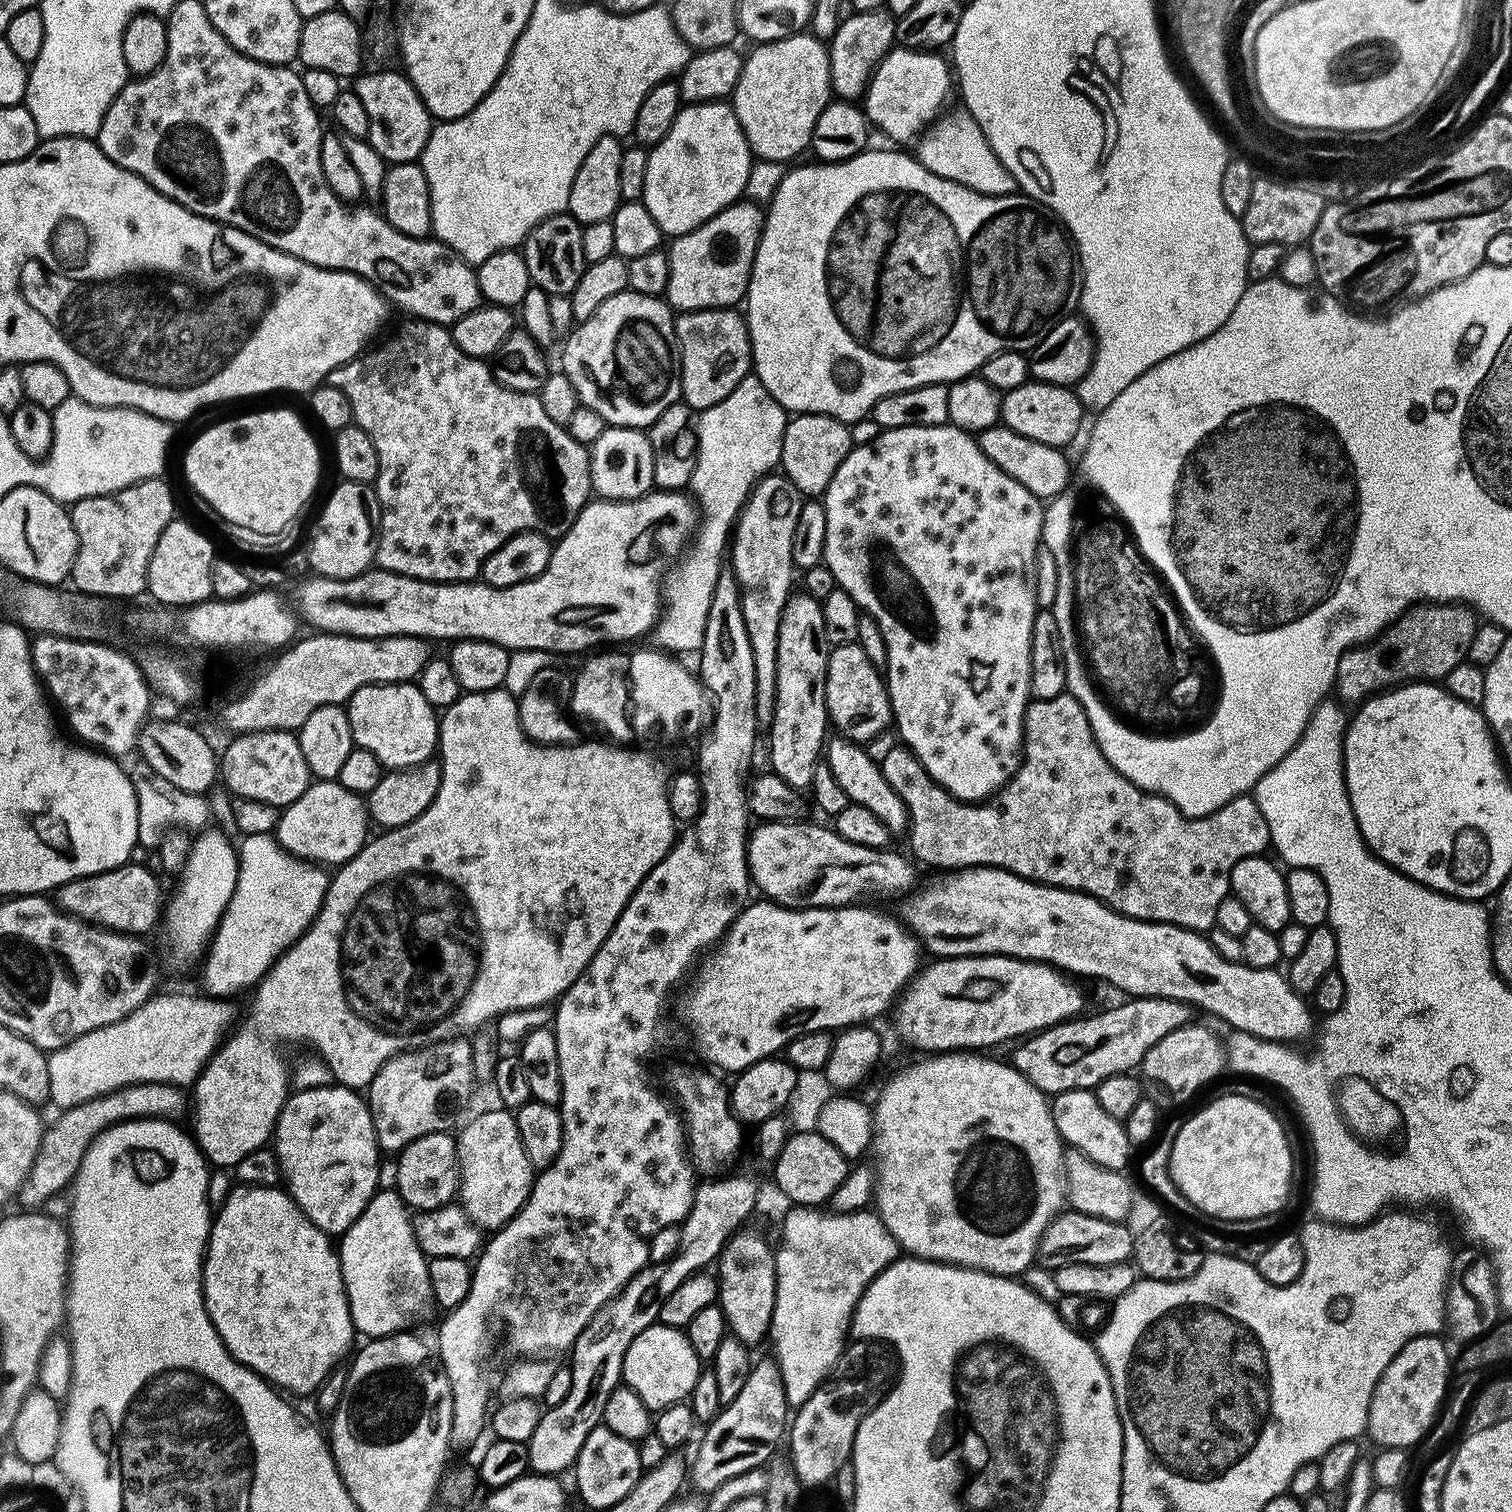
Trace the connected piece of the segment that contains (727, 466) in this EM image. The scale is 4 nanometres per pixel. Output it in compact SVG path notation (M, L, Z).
M754 374L742 378L742 382L738 382L722 402L699 413L695 421L698 446L690 492L702 519L686 559L663 585L662 615L650 633L651 643L657 649L672 654L699 653L704 641L706 618L710 614L710 598L726 560L726 549L736 518L756 481L779 465L782 438L789 419L789 413Z

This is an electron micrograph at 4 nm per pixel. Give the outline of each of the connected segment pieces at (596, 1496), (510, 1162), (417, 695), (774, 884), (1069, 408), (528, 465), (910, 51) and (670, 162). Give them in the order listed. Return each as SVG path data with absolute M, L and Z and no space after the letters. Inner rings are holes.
M599 1426L586 1438L574 1463L576 1488L580 1496L592 1508L605 1510L626 1497L640 1480L642 1467L637 1445L626 1438L618 1438L614 1430Z
M495 1107L478 1113L458 1132L456 1142L460 1155L458 1200L481 1230L495 1230L508 1224L528 1201L534 1179L534 1169L522 1146L515 1115L503 1107Z
M415 683L362 686L347 702L352 742L370 750L385 770L413 768L437 755L440 722L437 709L426 702L426 694Z
M797 818L792 820L769 820L760 822L751 829L748 838L748 874L753 885L756 884L761 888L763 895L771 900L773 904L783 904L785 908L842 908L845 906L855 905L863 896L896 896L895 898L903 898L917 887L916 868L907 855L903 856L900 852L892 852L888 848L871 848L870 846L858 846L854 842L850 842L846 838L842 838L831 827L823 828L820 824L803 824L804 820Z
M1032 380L1003 393L1000 401L1000 418L1007 428L1018 430L1025 438L1034 438L1034 442L1046 442L1046 446L1061 450L1067 449L1067 444L1079 434L1084 416L1086 409L1072 388L1043 384L1040 380Z
M415 318L407 322L409 324L402 325L385 344L377 343L371 350L365 350L350 362L335 368L326 383L342 390L342 394L350 398L355 427L370 434L374 450L378 450L380 472L374 481L374 491L376 501L380 504L380 522L375 563L387 572L419 580L437 580L440 584L472 582L481 575L486 558L490 558L494 550L501 548L507 540L514 538L518 533L540 532L549 538L559 538L568 533L570 526L574 526L574 518L578 518L578 514L593 495L588 461L589 449L577 442L568 433L565 425L553 422L549 418L537 393L515 392L501 386L494 378L491 367L483 359L463 353L455 345L451 331L445 325Z
M896 46L893 47L892 51L888 53L887 56L884 57L884 60L877 66L877 68L872 71L872 81L868 84L868 91L864 93L862 97L862 107L868 117L868 123L871 125L873 129L881 128L882 131L885 132L886 135L889 136L892 140L897 140L897 145L900 146L908 146L904 144L908 144L911 142L912 139L915 141L917 137L921 135L945 111L944 103L948 100L948 95L953 95L954 92L954 72L953 69L950 67L949 61L947 59L944 60L940 57L941 53L936 50L921 50L918 48L906 48L903 46Z
M707 100L704 104L689 104L681 107L666 136L650 148L648 165L646 166L646 186L644 187L644 199L642 202L646 206L646 210L650 210L650 214L654 214L654 222L658 222L660 231L665 237L675 238L681 236L690 230L701 228L707 220L714 218L714 214L718 214L726 206L735 204L737 200L745 195L744 188L747 186L747 178L750 177L753 163L754 153L752 147L748 144L746 134L738 122L738 114L732 109L731 103L724 100Z

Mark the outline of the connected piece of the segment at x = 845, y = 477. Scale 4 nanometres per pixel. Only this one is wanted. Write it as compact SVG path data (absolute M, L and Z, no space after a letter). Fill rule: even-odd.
M947 423L942 426L902 426L885 428L872 442L855 445L851 454L838 466L838 474L830 478L830 486L822 493L826 512L825 550L822 564L829 568L836 587L846 590L863 615L878 622L886 642L888 667L886 683L892 703L895 731L903 747L910 749L922 766L957 800L983 802L996 795L1020 768L1024 759L1024 715L1032 696L1030 686L1030 638L1034 634L1037 614L1034 562L1042 546L1040 535L1046 521L1045 505L1026 486L1014 482L1010 474L998 470L986 454L982 454L977 437Z

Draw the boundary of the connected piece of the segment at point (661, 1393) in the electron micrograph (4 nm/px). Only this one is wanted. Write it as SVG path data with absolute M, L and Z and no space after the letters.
M657 1322L642 1330L642 1334L630 1342L630 1350L626 1350L624 1359L622 1380L627 1387L636 1391L649 1410L659 1410L687 1401L701 1371L702 1360L696 1356L687 1335L681 1329Z

